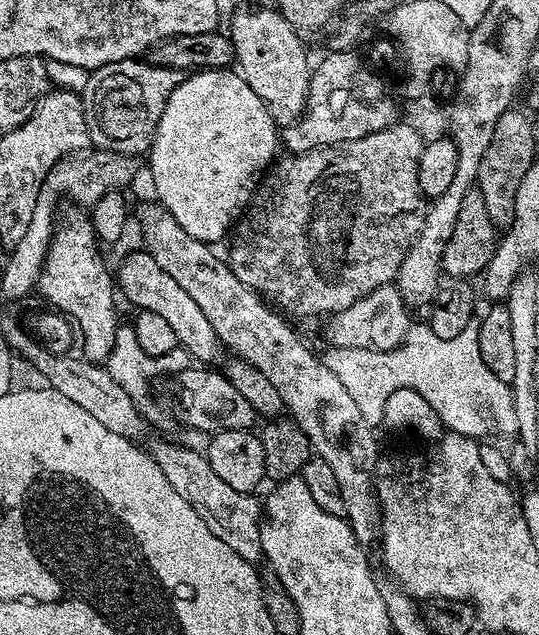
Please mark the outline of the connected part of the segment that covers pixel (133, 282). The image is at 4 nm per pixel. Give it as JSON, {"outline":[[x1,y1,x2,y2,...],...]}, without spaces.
{"outline":[[139,248,133,254,121,259,116,266,116,286,122,294,131,302,138,306,139,311,155,313,162,319,168,320,168,325,175,332,178,338,178,346,185,350,191,359,199,358,199,363,214,364,218,358,218,353,224,350,221,342,216,336,216,328,212,328,212,323,204,316,204,311,193,302,192,296,152,260,152,256,147,254,145,249]]}

